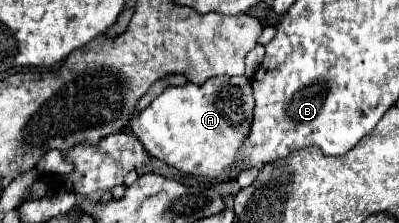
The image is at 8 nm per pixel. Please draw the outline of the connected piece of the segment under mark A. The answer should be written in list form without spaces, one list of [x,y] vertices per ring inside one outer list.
[[[218,76],[202,86],[168,86],[132,122],[130,130],[152,158],[166,162],[186,174],[220,176],[232,170],[232,162],[252,122],[254,98],[246,76]]]

